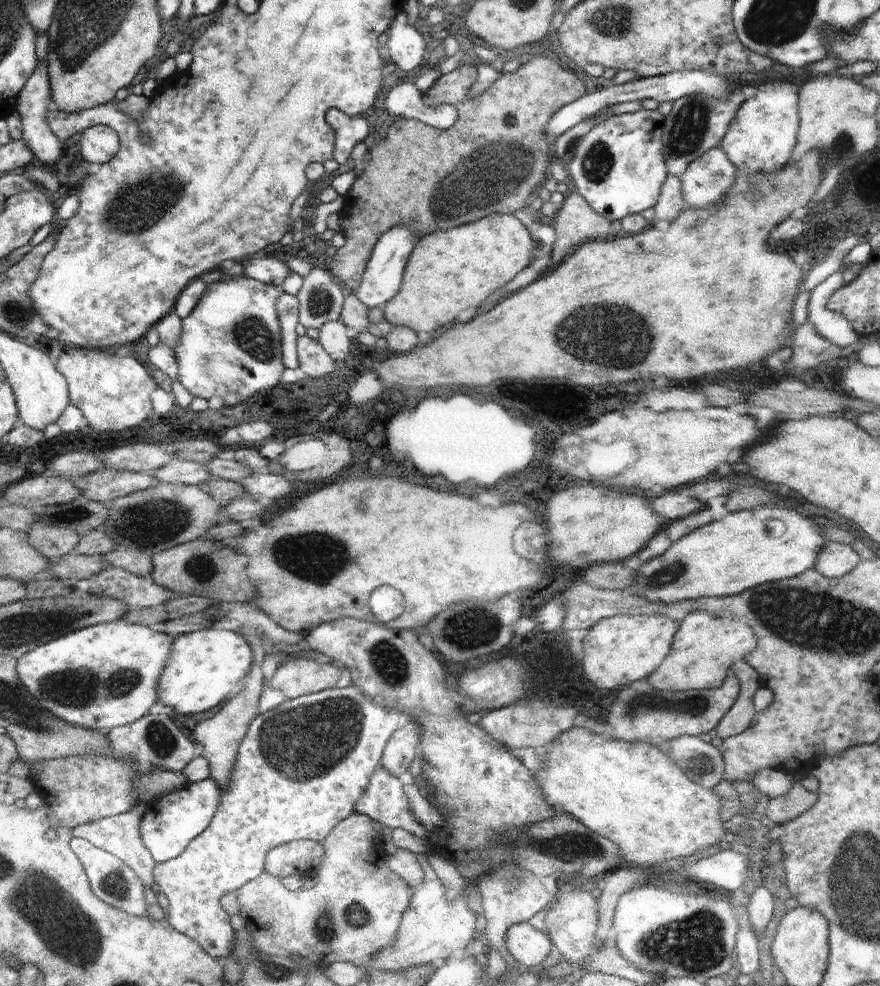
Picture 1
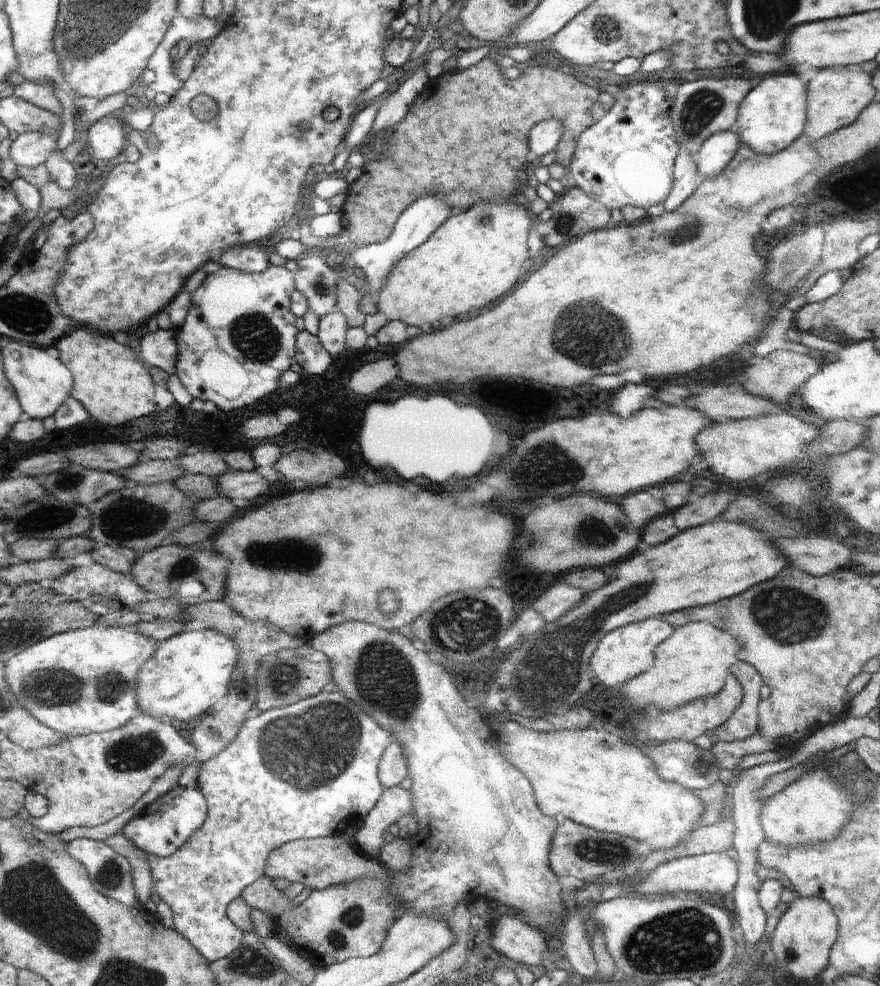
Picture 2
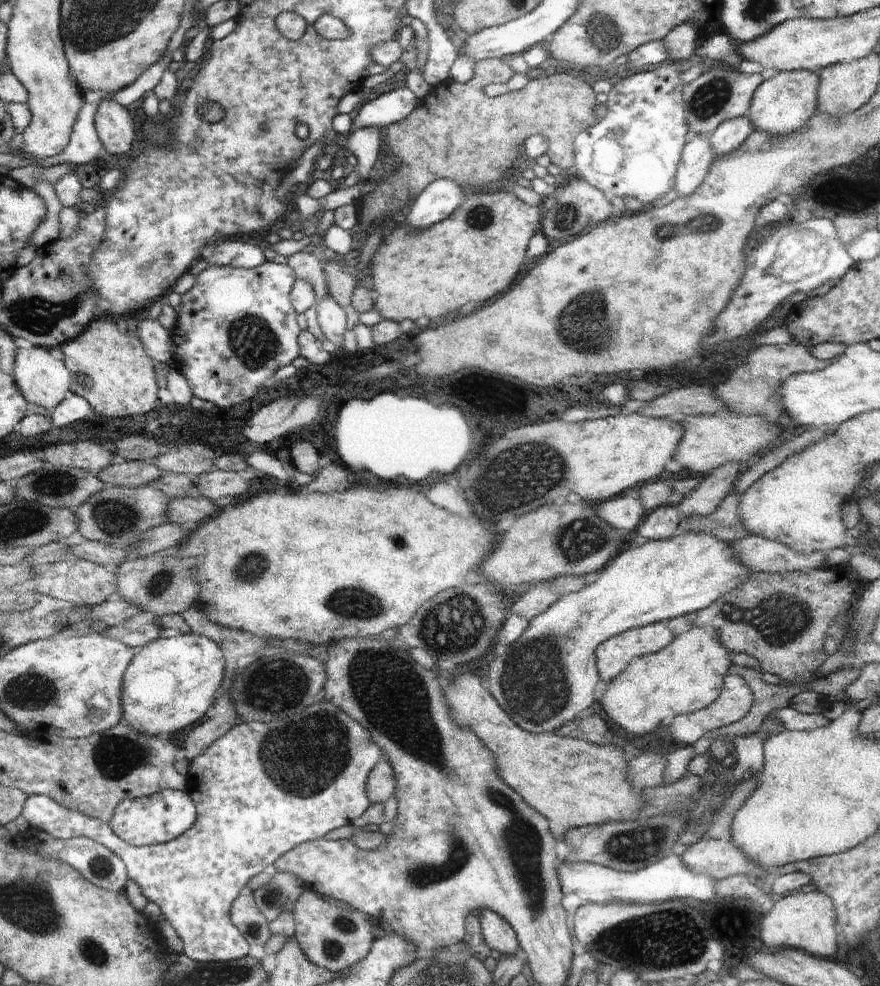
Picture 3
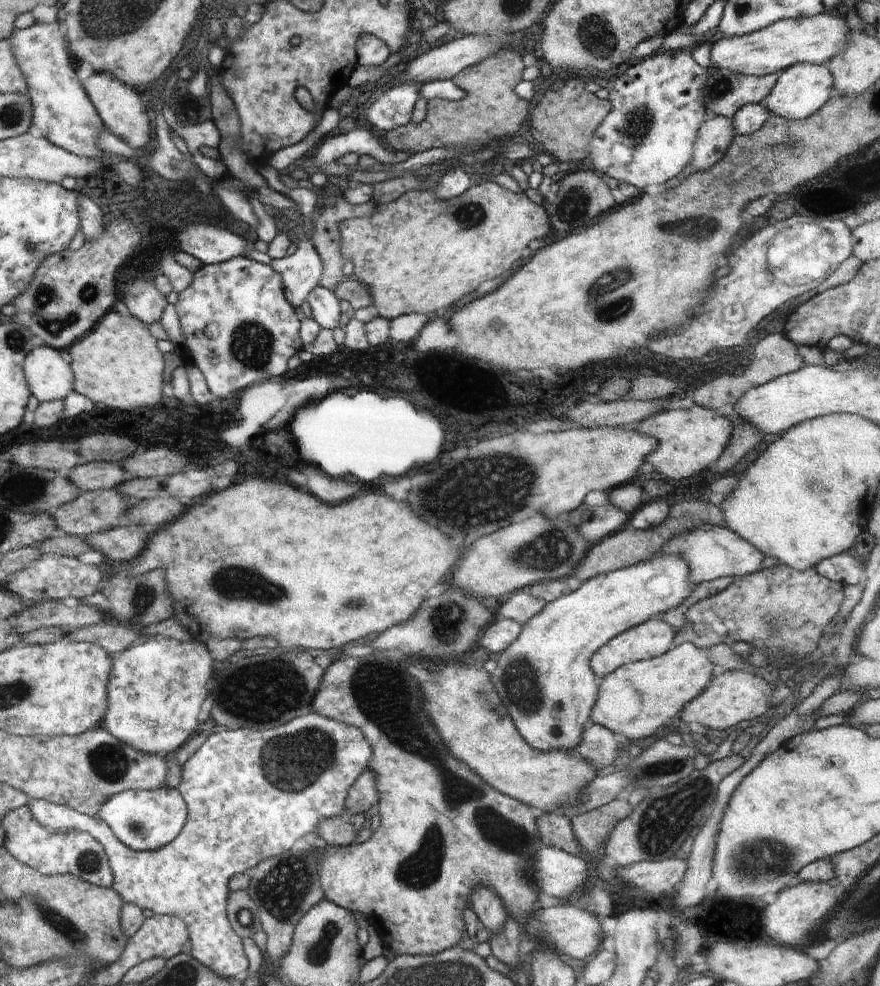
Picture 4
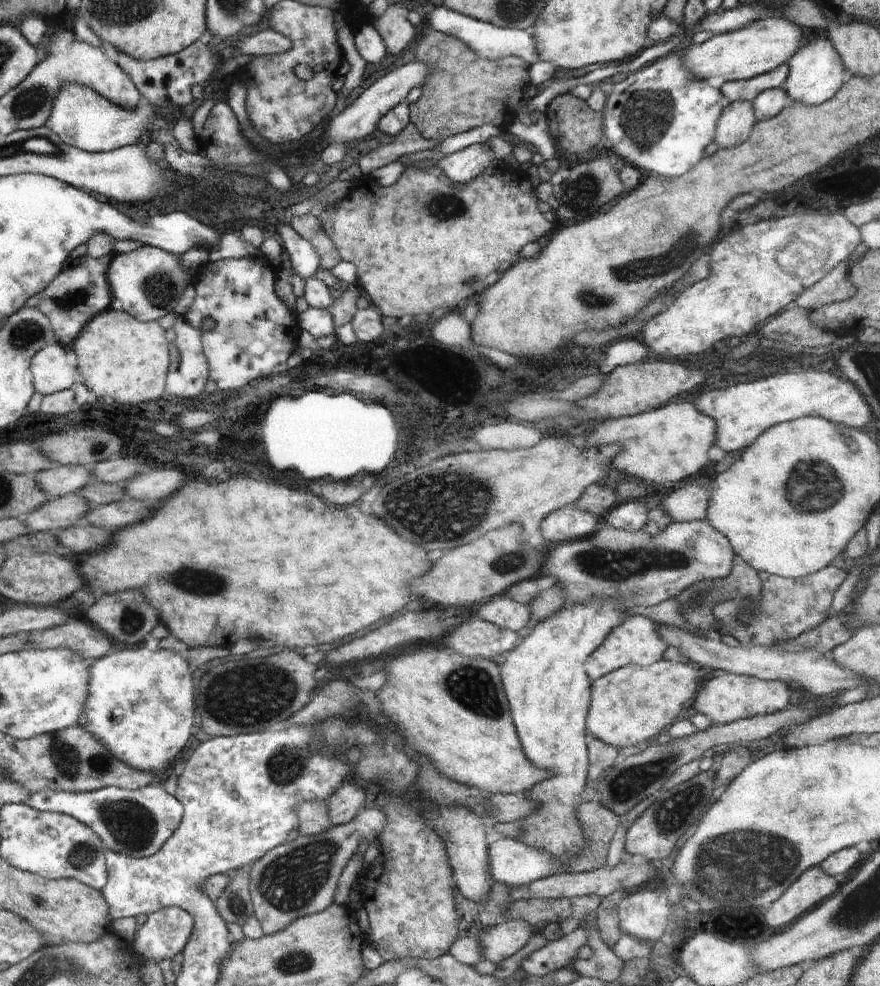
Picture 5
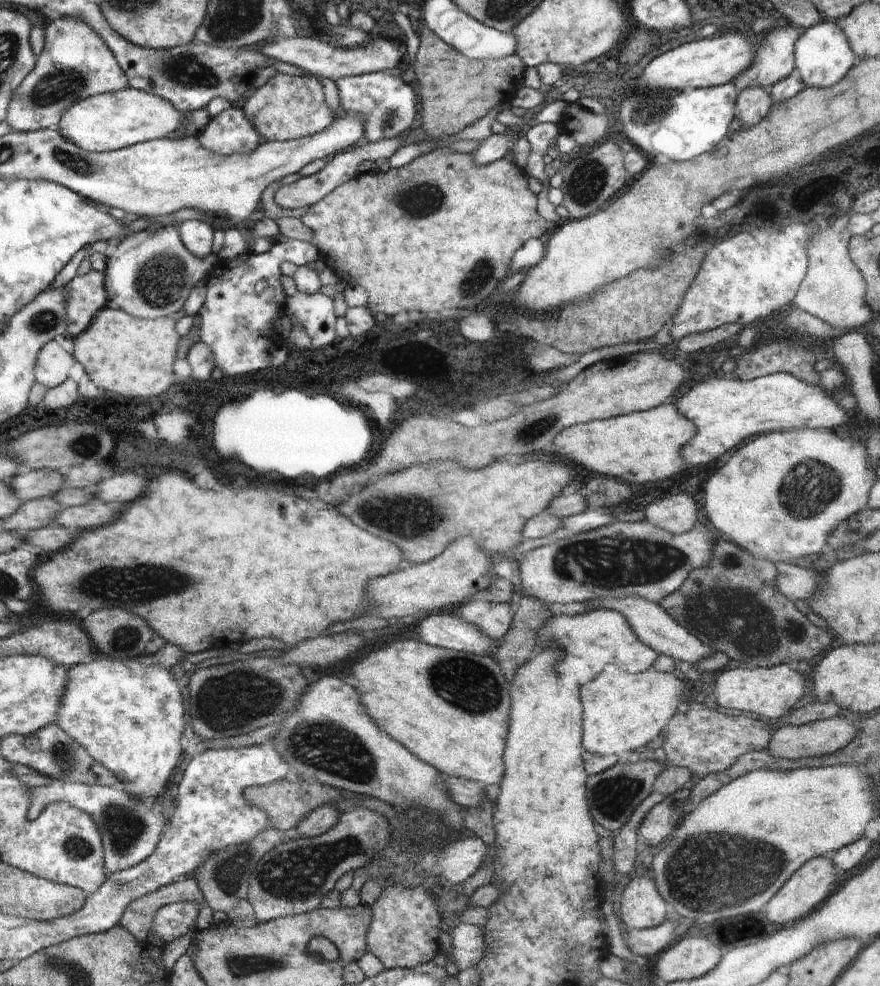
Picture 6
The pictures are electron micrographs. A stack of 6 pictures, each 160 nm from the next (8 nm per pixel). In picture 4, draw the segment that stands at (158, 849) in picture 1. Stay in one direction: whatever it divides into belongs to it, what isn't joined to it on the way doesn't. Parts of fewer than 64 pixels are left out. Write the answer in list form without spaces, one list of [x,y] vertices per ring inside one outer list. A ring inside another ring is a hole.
[[[160,787],[151,791],[125,790],[102,804],[97,817],[105,821],[114,836],[135,851],[155,851],[173,842],[186,824],[187,806],[178,789]]]

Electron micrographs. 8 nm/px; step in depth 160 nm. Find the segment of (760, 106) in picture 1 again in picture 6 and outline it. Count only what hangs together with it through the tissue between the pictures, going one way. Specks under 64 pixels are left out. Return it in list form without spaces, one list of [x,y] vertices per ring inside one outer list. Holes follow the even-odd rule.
[[[824,19],[818,24],[808,27],[795,44],[794,73],[807,84],[807,86],[822,87],[836,84],[860,58],[851,49],[844,29],[840,21]]]

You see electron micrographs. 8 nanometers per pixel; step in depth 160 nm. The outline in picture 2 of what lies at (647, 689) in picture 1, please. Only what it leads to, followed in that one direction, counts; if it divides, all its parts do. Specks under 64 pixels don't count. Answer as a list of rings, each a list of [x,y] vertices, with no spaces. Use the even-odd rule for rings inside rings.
[[[730,674],[726,677],[724,686],[718,694],[708,695],[704,698],[695,700],[693,703],[688,703],[683,707],[677,708],[672,711],[656,711],[651,709],[636,715],[630,712],[630,718],[636,720],[634,728],[638,728],[640,738],[645,740],[657,741],[660,743],[683,740],[691,742],[697,736],[708,732],[708,730],[715,730],[721,724],[724,724],[738,708],[738,705],[743,699],[743,688],[738,682],[738,679]]]

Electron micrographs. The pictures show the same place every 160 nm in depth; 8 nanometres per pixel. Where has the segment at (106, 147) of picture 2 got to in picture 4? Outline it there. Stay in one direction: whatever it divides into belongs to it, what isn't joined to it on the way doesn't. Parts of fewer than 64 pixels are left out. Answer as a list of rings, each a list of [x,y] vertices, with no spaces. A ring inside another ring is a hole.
[[[94,71],[84,83],[86,83],[86,92],[89,93],[99,115],[102,116],[106,130],[124,139],[124,142],[128,142],[130,146],[142,148],[150,136],[150,118],[146,114],[144,100],[130,88],[129,84],[108,71]]]

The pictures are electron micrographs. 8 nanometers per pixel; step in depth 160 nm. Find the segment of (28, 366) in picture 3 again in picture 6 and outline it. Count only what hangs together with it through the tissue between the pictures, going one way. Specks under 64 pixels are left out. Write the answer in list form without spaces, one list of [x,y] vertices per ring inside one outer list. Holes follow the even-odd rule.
[[[50,341],[41,349],[37,357],[37,382],[47,389],[60,386],[66,382],[72,364],[74,358],[66,350],[62,350],[58,342]]]

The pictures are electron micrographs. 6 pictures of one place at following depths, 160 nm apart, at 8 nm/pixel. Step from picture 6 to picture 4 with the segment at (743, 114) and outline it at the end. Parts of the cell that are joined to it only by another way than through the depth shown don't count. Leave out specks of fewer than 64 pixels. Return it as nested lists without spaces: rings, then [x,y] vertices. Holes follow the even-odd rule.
[[[710,116],[699,128],[691,162],[696,171],[705,171],[725,156],[736,136],[732,118]]]

